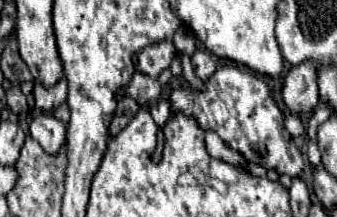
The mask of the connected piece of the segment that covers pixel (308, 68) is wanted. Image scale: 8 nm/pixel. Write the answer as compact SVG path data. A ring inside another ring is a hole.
M300 63L292 67L282 85L282 99L292 113L310 113L318 101L318 83L316 83L316 63Z

